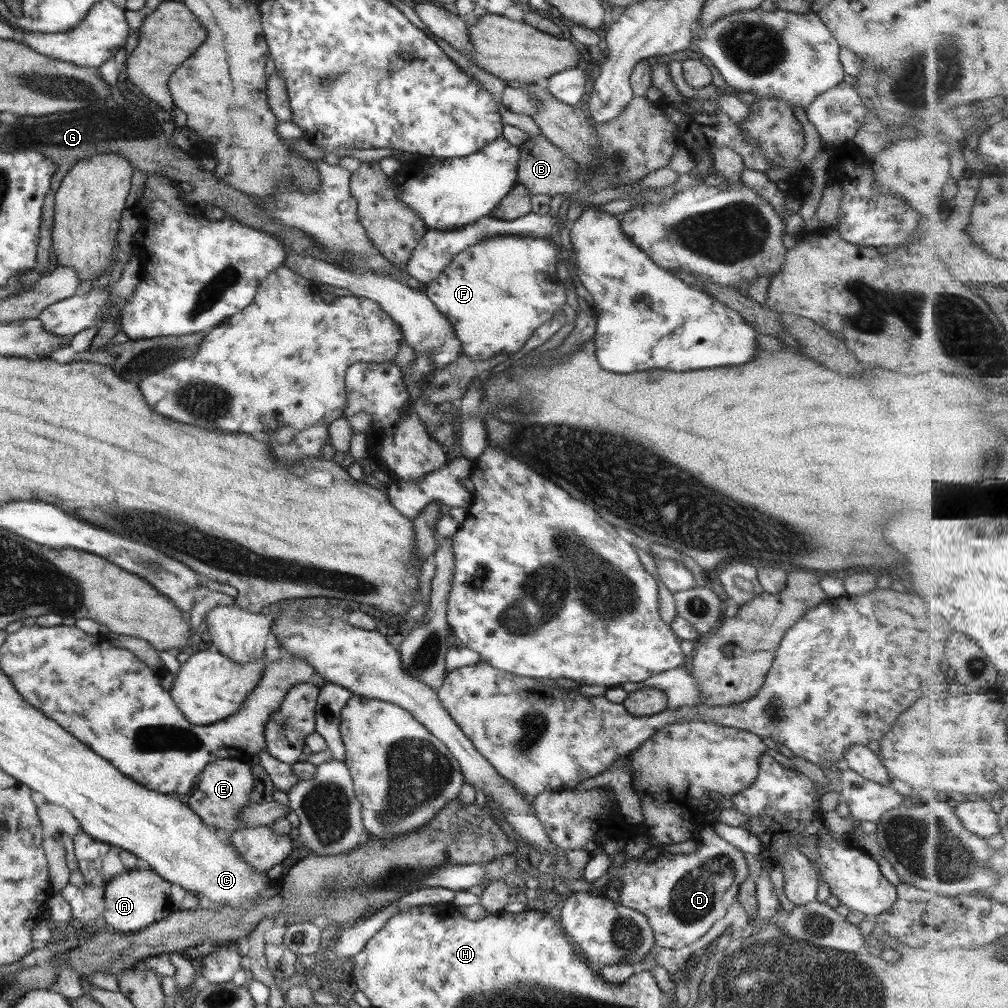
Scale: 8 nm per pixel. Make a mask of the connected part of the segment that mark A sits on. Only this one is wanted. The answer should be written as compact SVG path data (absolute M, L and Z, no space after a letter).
M124 870L106 883L104 889L104 909L102 915L105 922L114 932L137 932L169 916L176 909L169 895L170 882L163 880L151 870Z

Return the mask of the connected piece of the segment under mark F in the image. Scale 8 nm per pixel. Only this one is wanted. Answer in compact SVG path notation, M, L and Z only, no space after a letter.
M512 234L492 236L454 254L437 278L424 285L423 293L449 321L464 355L473 362L479 362L503 352L521 350L527 336L531 336L535 328L539 328L553 316L553 312L566 304L565 288L555 275L557 260L562 259L565 263L569 259L563 248L552 245L548 239Z

